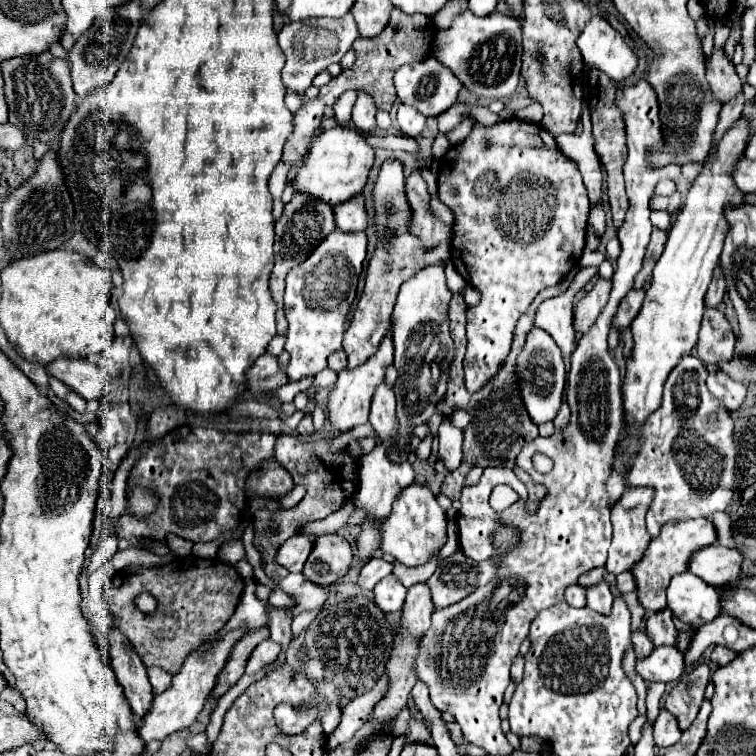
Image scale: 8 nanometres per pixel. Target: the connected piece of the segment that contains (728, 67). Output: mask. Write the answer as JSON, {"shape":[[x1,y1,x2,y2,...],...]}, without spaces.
{"shape":[[722,50,712,52,712,58,706,64,706,80,712,90,712,100,718,100,720,104,742,96,742,80]]}

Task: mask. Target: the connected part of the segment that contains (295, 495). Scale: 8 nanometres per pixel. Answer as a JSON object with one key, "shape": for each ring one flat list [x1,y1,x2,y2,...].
{"shape":[[295,485,295,487,284,497,277,500,283,508,291,508,298,504,304,497,306,489,302,485]]}

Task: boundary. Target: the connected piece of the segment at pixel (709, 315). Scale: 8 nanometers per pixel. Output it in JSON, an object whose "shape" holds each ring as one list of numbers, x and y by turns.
{"shape":[[706,310,696,356,708,364,718,364,720,360,730,360,730,356,734,356,734,344,736,336,726,316,720,310]]}

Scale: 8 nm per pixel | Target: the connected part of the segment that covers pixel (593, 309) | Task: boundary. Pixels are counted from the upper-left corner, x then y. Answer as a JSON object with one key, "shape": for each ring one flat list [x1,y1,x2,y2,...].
{"shape":[[598,278,594,288,576,304,576,308,574,308,574,330,578,334,586,334,590,330,590,326,596,322,598,314,606,306,608,294,610,294,610,280]]}

